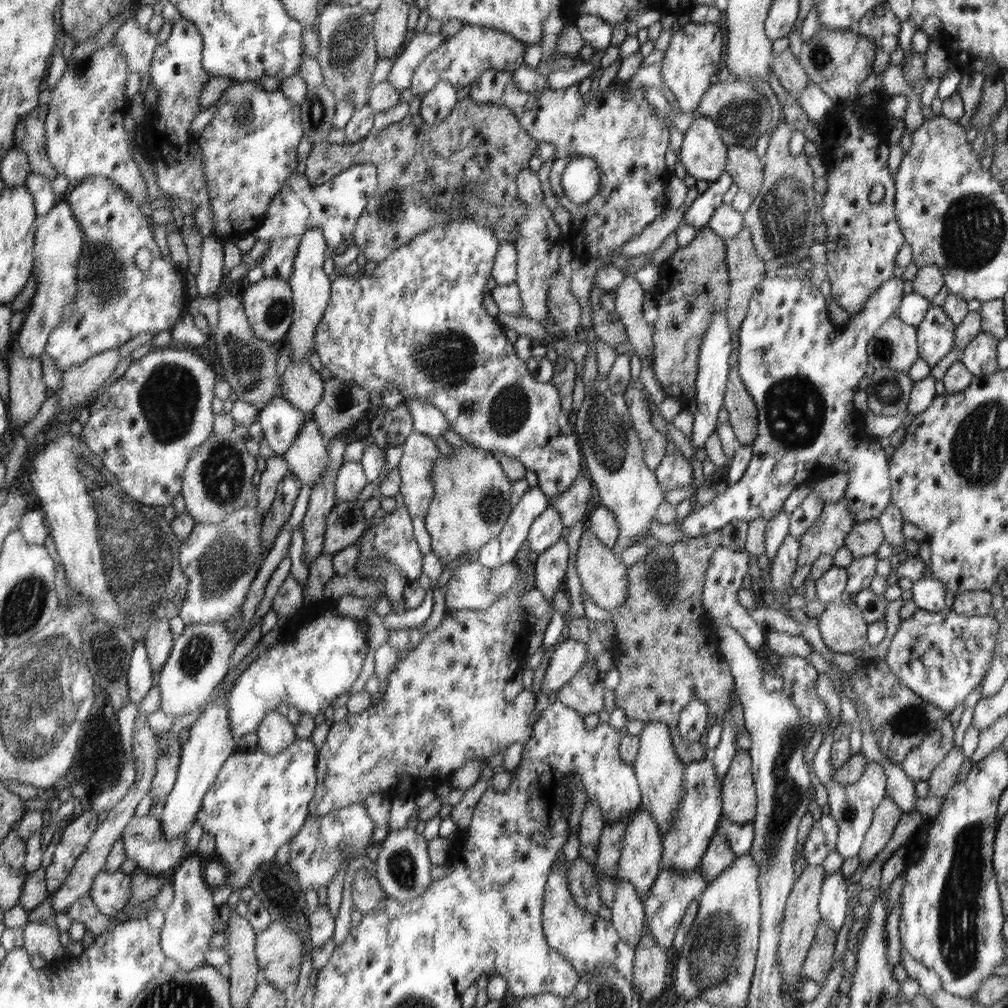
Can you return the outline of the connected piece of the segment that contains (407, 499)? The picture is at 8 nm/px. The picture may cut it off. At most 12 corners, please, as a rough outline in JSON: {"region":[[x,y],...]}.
{"region":[[412,432],[402,444],[399,492],[422,556],[431,552],[426,516],[435,494],[435,440]]}

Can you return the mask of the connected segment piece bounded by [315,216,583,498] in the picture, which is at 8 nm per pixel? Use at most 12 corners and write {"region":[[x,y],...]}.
{"region":[[437,224],[337,276],[315,352],[432,404],[553,498],[582,446],[482,308],[499,244]]}

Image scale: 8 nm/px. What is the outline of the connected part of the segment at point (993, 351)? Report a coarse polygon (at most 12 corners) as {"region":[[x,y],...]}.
{"region":[[981,332],[959,361],[974,377],[995,373],[998,341]]}

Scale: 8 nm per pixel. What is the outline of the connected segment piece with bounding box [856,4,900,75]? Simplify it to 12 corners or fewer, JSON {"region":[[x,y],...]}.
{"region":[[886,4],[860,19],[857,32],[878,49],[874,72],[883,74],[898,51],[900,19]]}

